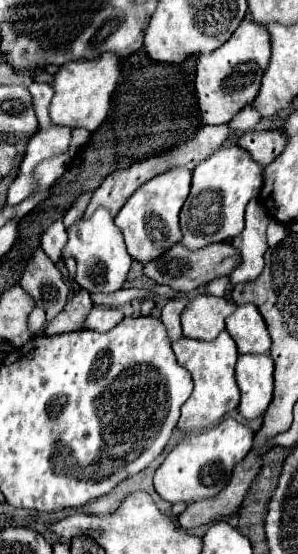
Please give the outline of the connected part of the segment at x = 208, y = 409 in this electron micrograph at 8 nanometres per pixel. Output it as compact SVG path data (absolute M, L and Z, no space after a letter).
M222 331L214 341L198 341L198 339L188 339L182 337L172 343L174 355L182 367L186 367L192 373L194 379L194 391L188 397L188 401L182 405L182 417L178 421L178 429L182 431L194 431L194 429L204 429L218 419L222 419L226 413L238 407L240 403L240 389L234 379L234 369L238 361L238 351L236 343L230 337L228 331Z

